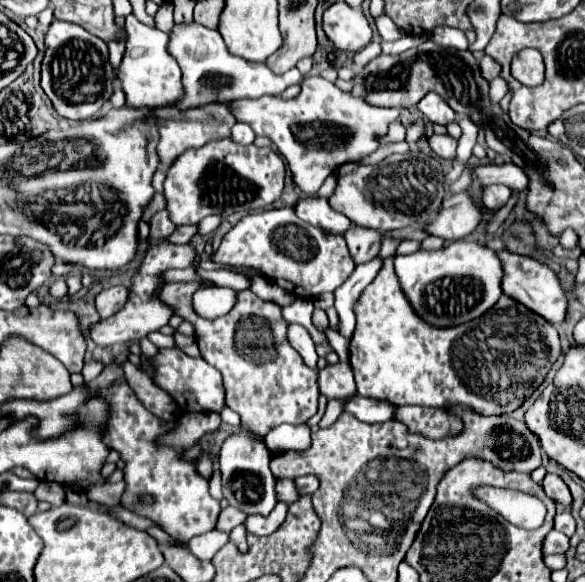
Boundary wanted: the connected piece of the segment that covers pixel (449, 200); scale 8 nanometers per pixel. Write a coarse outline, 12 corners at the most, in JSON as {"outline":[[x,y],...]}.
{"outline":[[482,187],[446,197],[436,219],[424,233],[444,241],[462,239],[482,223],[470,193]]}

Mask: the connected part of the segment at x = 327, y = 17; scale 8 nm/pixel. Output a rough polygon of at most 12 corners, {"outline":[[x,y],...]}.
{"outline":[[334,3],[324,31],[340,51],[360,51],[372,27],[360,9]]}

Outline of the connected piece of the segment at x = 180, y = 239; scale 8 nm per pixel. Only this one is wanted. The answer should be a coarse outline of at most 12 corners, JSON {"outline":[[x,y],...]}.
{"outline":[[182,225],[170,235],[172,243],[188,243],[196,225]]}

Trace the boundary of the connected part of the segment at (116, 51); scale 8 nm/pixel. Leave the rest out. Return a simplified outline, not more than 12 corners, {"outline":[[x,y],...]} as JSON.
{"outline":[[110,41],[110,63],[116,73],[122,55],[124,43]]}

